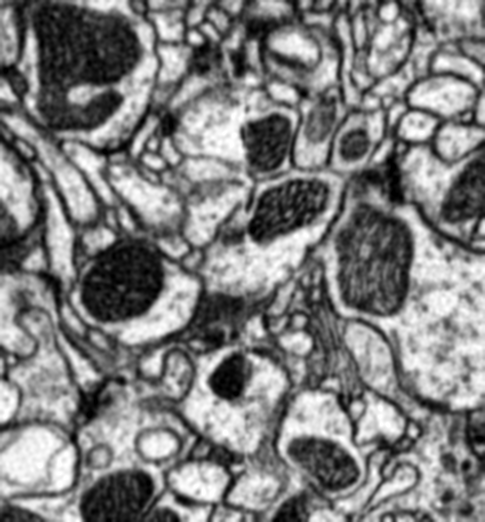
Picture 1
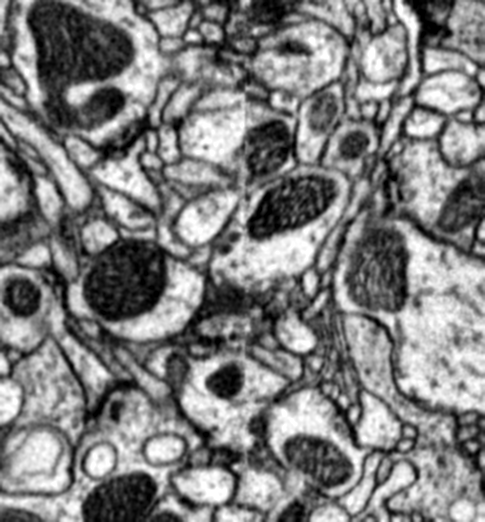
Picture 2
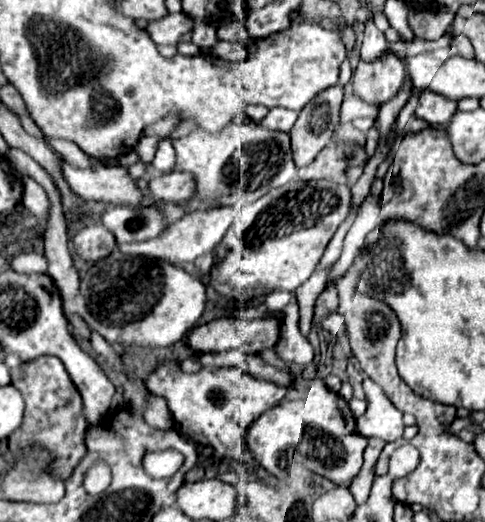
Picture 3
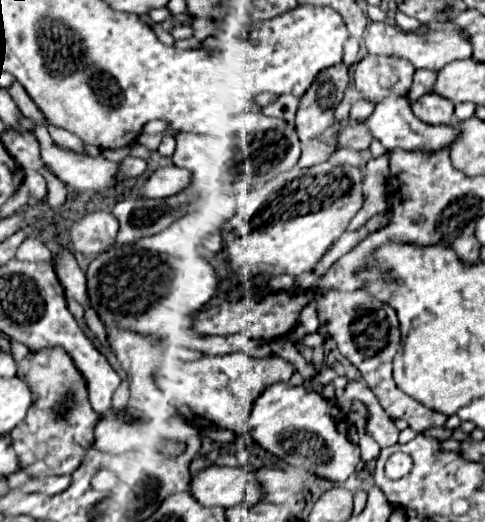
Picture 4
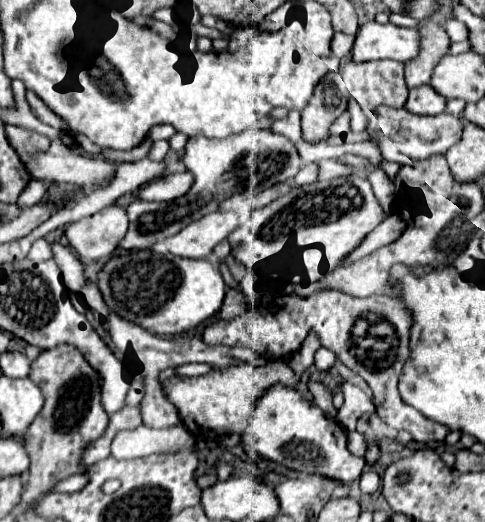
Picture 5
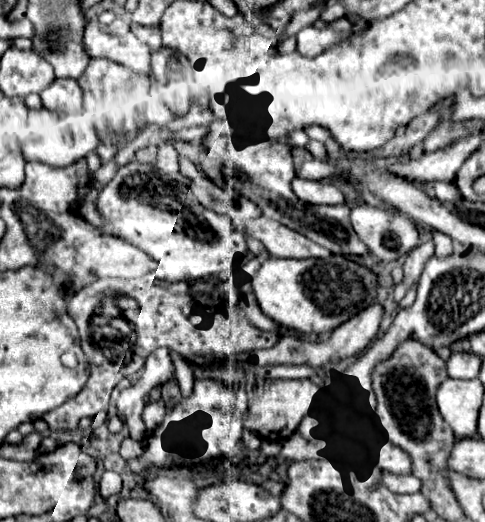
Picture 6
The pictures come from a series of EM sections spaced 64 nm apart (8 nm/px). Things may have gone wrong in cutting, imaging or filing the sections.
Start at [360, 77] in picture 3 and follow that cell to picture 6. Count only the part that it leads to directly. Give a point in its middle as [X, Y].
[111, 93]

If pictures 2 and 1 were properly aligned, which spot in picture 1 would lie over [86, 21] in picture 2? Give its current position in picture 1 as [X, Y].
[86, 21]

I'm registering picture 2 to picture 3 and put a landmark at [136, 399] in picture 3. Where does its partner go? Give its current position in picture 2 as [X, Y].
[141, 388]

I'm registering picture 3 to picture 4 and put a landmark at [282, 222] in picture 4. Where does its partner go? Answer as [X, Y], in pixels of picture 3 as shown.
[275, 238]

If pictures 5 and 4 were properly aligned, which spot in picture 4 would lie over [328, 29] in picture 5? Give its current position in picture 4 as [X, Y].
[337, 31]

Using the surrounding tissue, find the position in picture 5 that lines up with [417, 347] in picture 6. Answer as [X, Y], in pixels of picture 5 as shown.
[64, 345]

